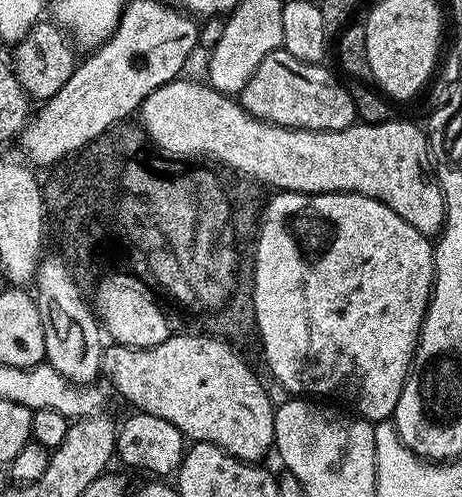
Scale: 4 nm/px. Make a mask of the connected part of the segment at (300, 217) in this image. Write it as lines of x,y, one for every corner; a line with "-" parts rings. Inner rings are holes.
342,191
325,195
307,195
291,193
276,199
268,210
264,235
260,241
259,271
254,274
254,289
250,293
250,306
255,315
258,343
264,346
264,359
268,362
268,371
275,382
280,384
292,397
324,397
320,395
337,395
348,398
356,406
355,414
373,424
391,420
396,413
398,399
402,397
402,387
412,368
412,358
416,352
416,343
420,340
422,321
426,317
428,302
432,296
432,282
436,276
436,253
434,243
429,236
418,233
410,221
402,221
394,209
382,201
365,195
345,195
-
288,235
310,235
310,261
300,259
296,247

